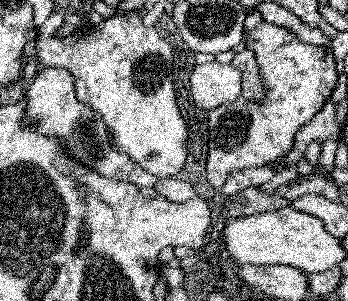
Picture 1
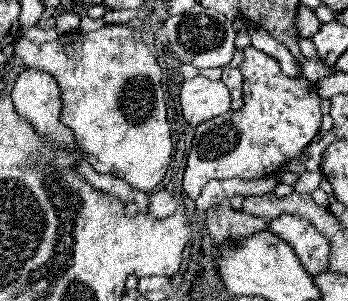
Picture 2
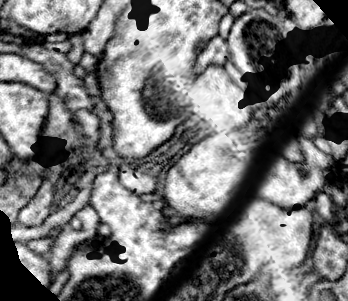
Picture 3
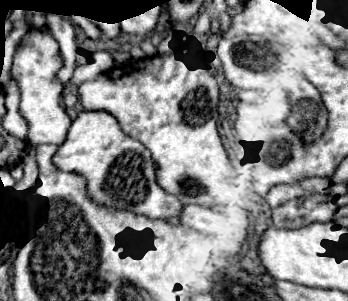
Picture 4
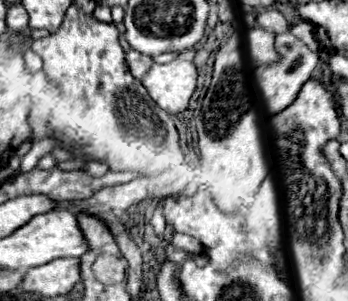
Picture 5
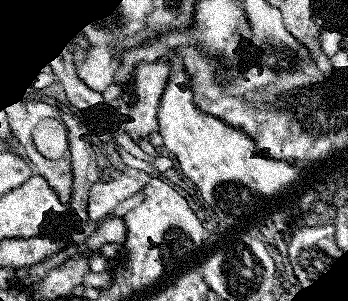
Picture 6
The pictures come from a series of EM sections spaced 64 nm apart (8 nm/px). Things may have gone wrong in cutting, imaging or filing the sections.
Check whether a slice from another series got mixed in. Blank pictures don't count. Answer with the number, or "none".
none

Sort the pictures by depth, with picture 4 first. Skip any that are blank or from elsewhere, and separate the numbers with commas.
4, 1, 2, 3, 5, 6

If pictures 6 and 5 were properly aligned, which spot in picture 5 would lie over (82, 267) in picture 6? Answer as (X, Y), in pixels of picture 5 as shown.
(37, 172)

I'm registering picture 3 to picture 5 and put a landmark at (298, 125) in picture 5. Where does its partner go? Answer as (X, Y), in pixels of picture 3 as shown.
(275, 227)

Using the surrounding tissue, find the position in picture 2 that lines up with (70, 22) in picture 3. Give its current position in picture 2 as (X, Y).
(330, 172)

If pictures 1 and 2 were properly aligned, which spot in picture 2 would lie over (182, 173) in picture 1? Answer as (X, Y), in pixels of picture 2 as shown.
(164, 183)

